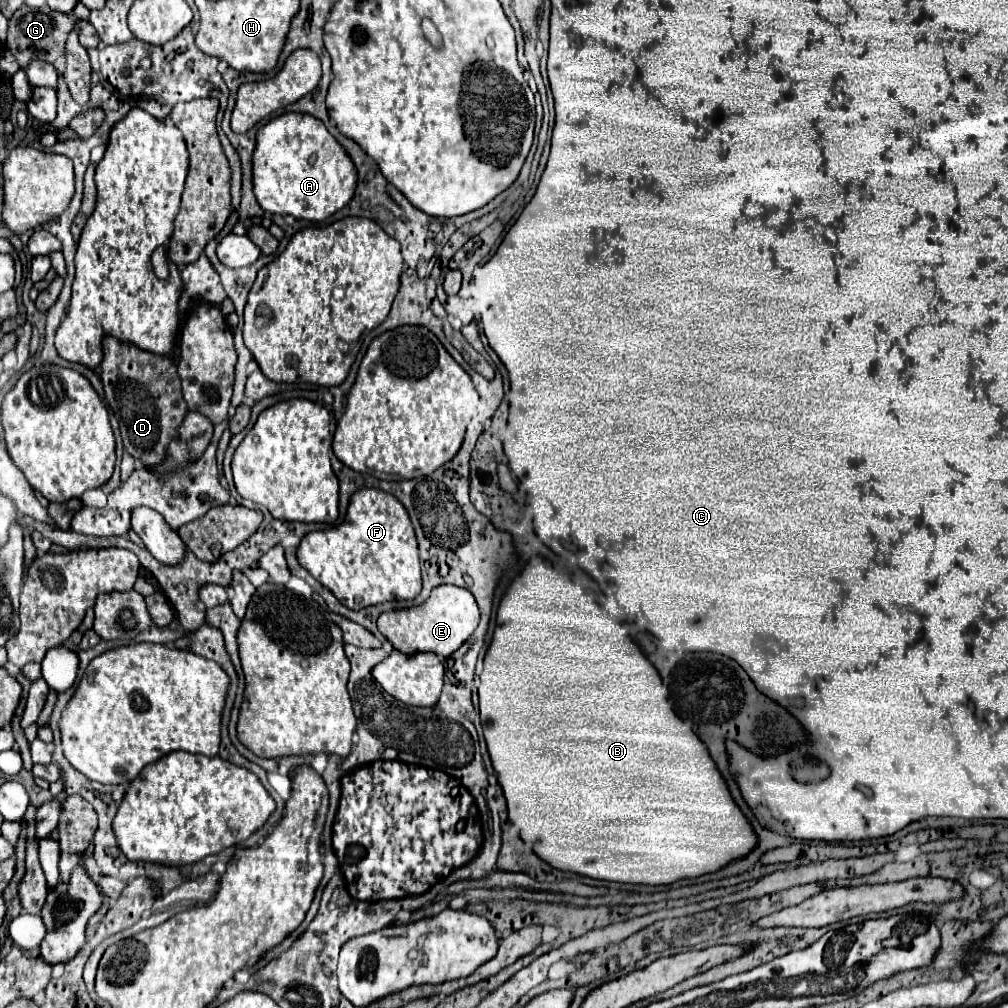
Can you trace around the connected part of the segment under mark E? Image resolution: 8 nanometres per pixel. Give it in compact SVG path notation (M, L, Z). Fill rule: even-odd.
M442 584L442 586L436 586L432 590L430 598L426 602L422 602L420 606L380 614L378 630L400 652L406 652L406 654L434 652L438 656L448 658L470 638L470 634L478 626L478 620L480 620L480 608L478 608L472 592L468 592L466 588L460 588L460 586Z

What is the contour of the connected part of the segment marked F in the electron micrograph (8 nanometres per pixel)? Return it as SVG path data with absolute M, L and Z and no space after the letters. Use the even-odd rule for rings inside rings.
M376 488L352 494L340 526L308 532L298 546L298 562L352 610L386 600L412 600L422 588L418 544L408 512L398 498Z

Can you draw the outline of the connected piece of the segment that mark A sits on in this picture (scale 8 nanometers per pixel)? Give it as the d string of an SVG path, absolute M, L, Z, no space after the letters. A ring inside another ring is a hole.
M288 112L272 118L258 130L252 182L254 196L264 212L320 222L350 202L356 190L356 168L318 118Z

